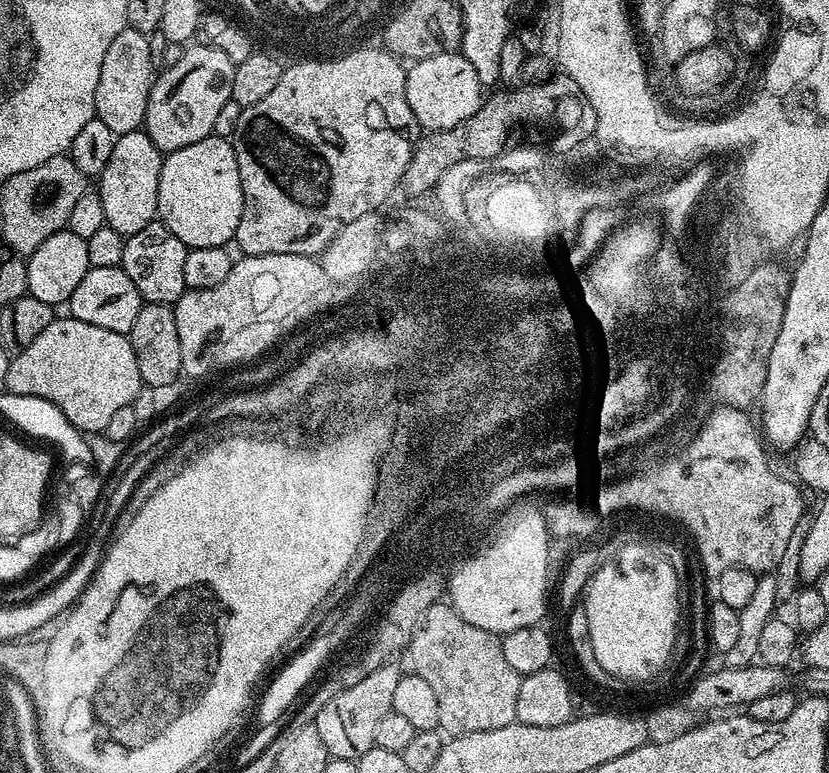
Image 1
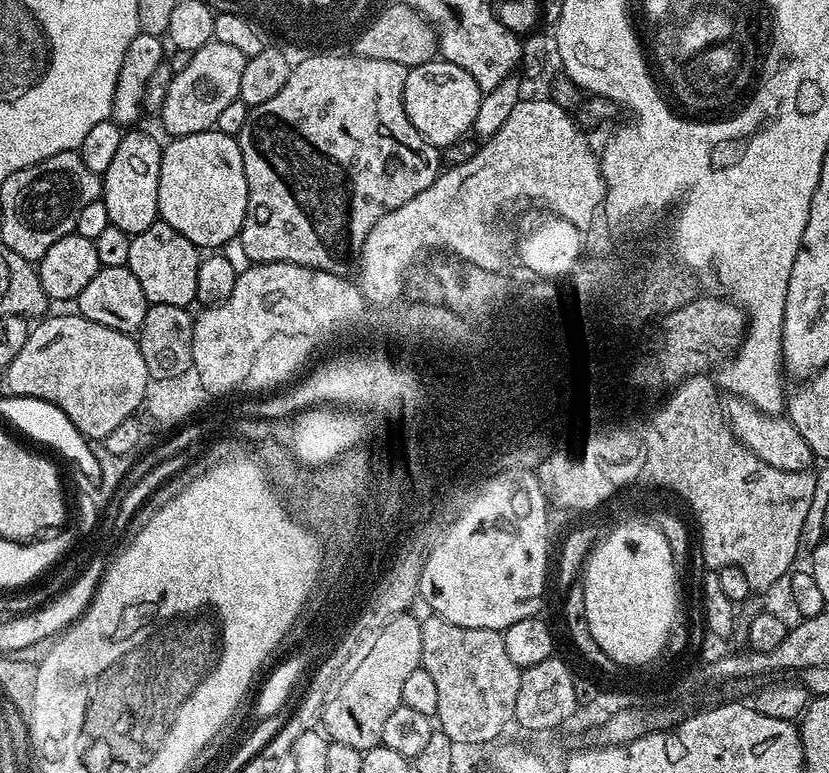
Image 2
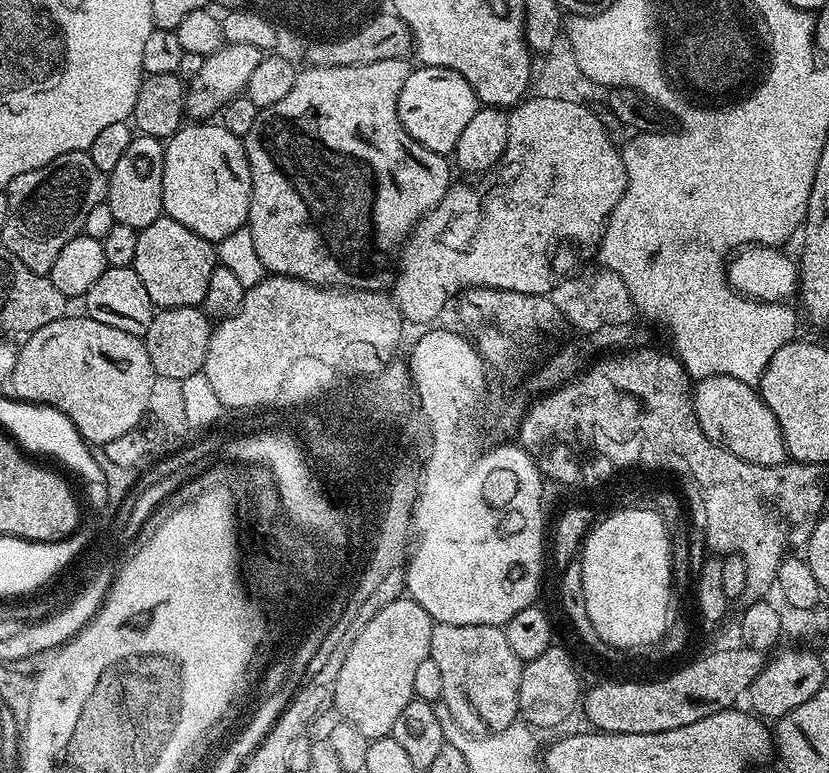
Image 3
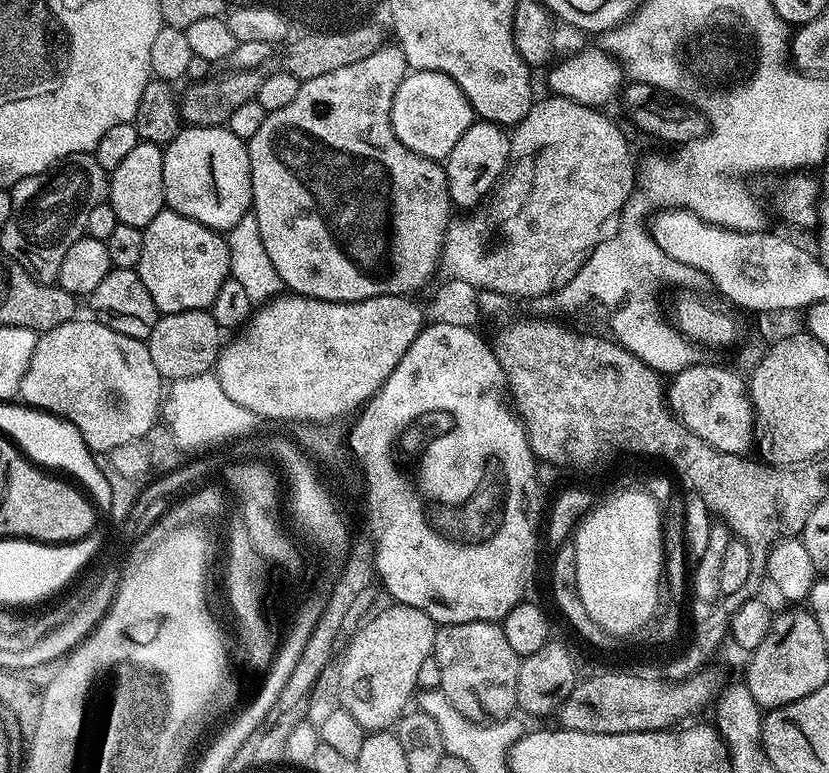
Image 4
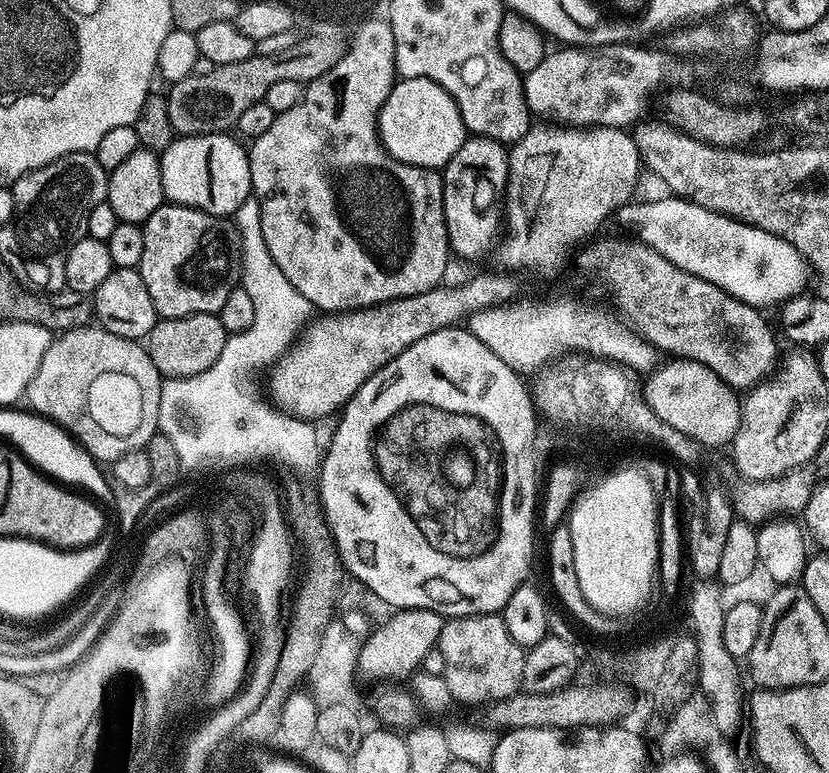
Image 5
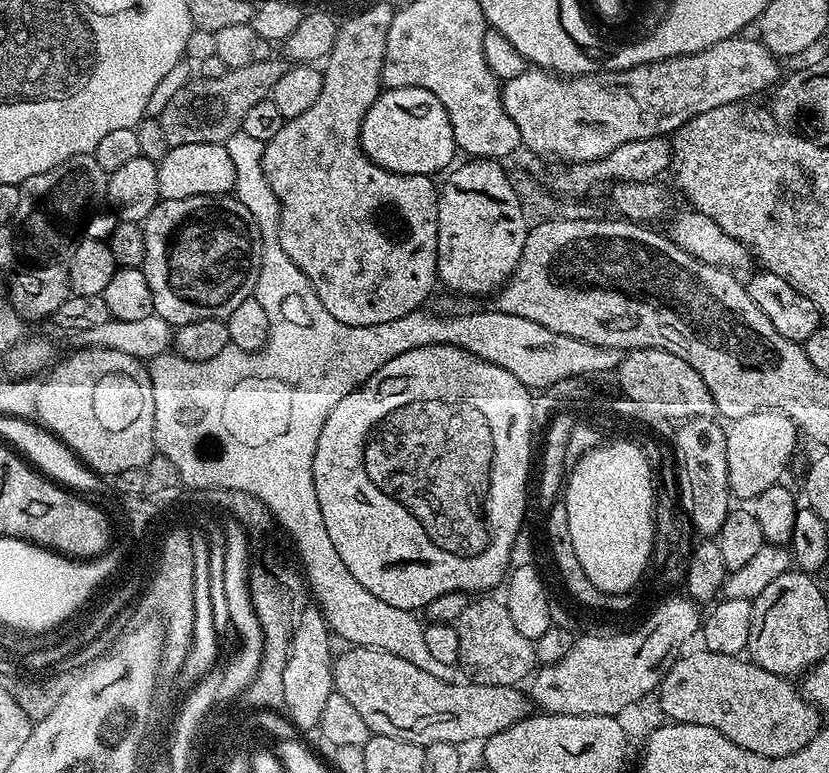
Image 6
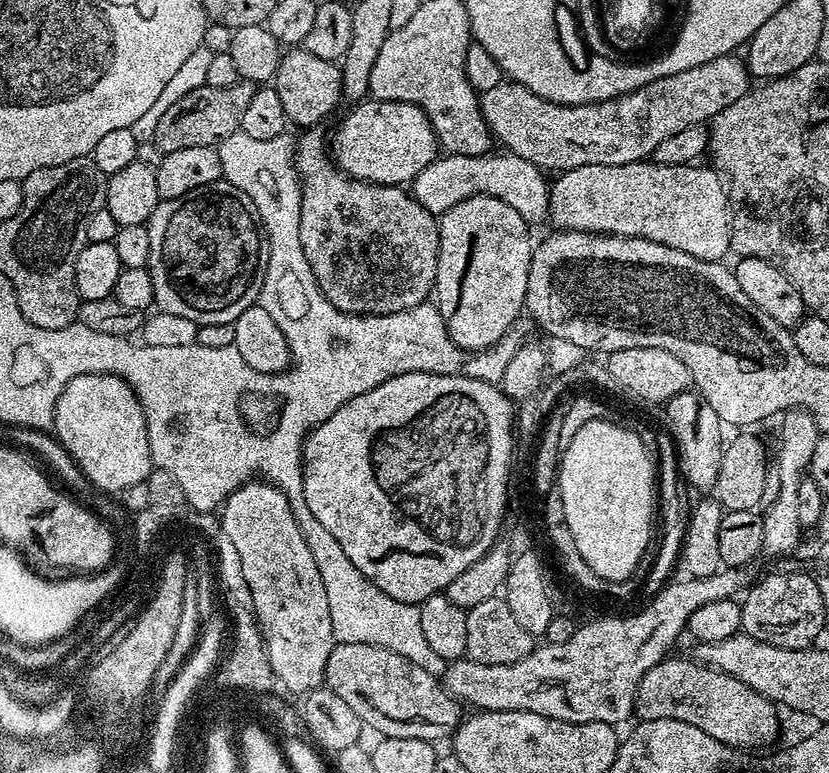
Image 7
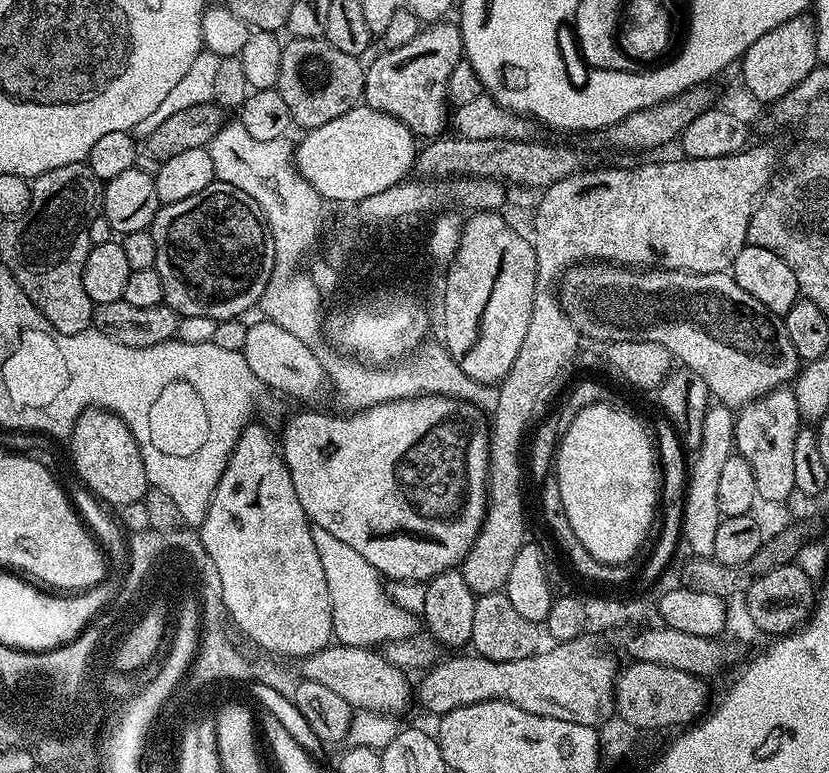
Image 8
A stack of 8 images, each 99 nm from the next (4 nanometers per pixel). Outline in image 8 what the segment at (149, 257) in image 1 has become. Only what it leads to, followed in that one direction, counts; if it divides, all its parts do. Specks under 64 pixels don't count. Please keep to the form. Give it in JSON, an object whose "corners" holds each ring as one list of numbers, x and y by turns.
{"corners":[[215,179,206,190,198,190,198,194,182,198,182,202,170,202,160,207,150,231,154,246,158,246,155,270,162,278,164,303,175,310,177,317,197,315,216,321,235,320,243,317,247,308,255,309,259,305,276,263,264,212,250,194,242,194,238,186]]}

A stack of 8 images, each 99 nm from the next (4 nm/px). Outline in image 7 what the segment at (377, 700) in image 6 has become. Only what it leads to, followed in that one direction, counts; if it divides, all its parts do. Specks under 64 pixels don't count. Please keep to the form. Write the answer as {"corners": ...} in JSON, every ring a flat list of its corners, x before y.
{"corners":[[346,642,345,644,336,643,330,650,330,658,326,658,326,670,324,671,324,684,334,694,338,694,338,698,342,698,354,709,354,714,358,714,361,725,365,729,373,728,374,731,380,732,381,737,389,736,390,738,418,738,419,740,430,740,439,742,440,739,451,737,457,726,460,725,462,719,462,705,447,690,444,689,443,683,437,677,431,676,426,670,422,670,422,666,414,666,414,662,410,662,410,658,402,658,402,654,394,654,394,650,386,650,378,646,370,646,362,642]]}

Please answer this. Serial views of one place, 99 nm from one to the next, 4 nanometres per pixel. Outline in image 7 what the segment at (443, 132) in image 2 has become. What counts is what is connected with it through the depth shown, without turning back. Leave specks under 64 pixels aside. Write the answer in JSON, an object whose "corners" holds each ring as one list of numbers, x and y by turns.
{"corners":[[364,98,357,108,348,112,348,117,336,128,336,137,330,140,330,156,337,168,353,180,364,180,367,184,407,185,418,173,438,156,436,135,428,115,410,102,386,102]]}

